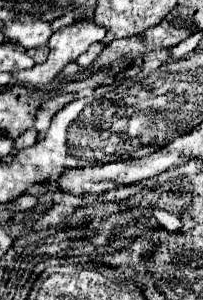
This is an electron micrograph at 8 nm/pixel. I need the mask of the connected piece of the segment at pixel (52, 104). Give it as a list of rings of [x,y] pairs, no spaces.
[[[56,94],[56,96],[48,98],[46,102],[42,102],[42,104],[40,104],[40,110],[36,112],[34,128],[36,128],[38,132],[46,132],[48,126],[50,126],[50,122],[52,122],[52,118],[54,118],[54,114],[56,114],[62,106],[66,106],[70,100],[74,100],[74,98],[76,98],[76,94]]]

